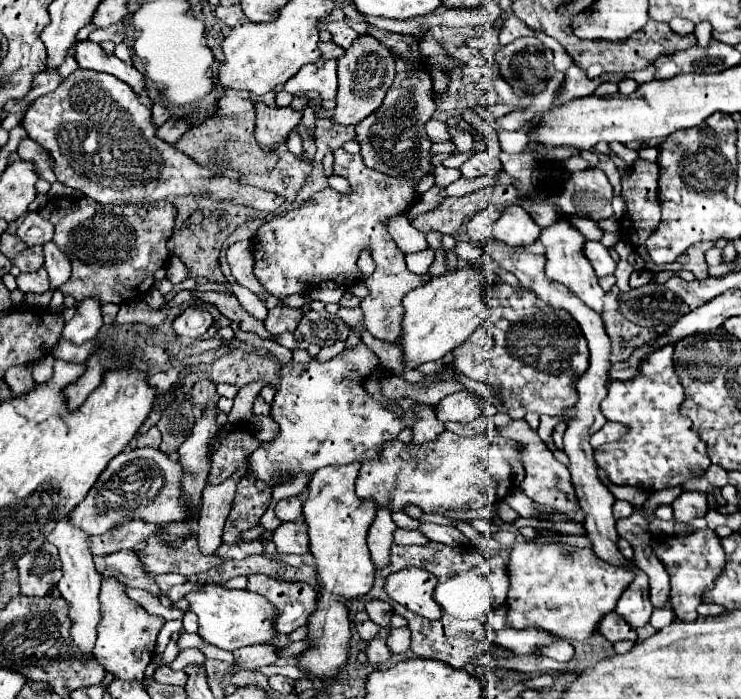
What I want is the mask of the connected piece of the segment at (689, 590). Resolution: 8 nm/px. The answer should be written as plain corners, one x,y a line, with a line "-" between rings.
697,530
691,536
677,538
677,536
651,536
653,554
663,562
665,570
671,576
671,606
677,612
677,618
683,622
693,622
697,618
697,606
703,600
703,592
713,588
715,578
723,572
725,566
725,552
715,532
711,530

